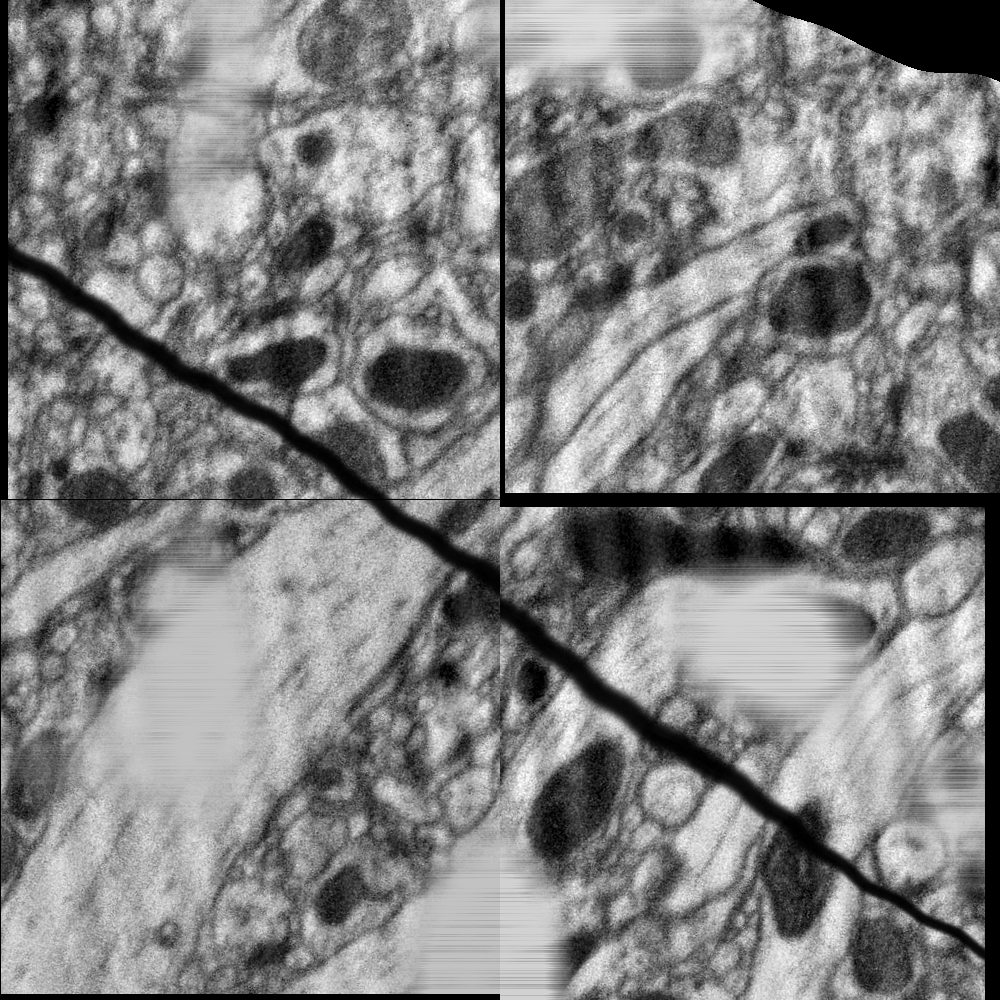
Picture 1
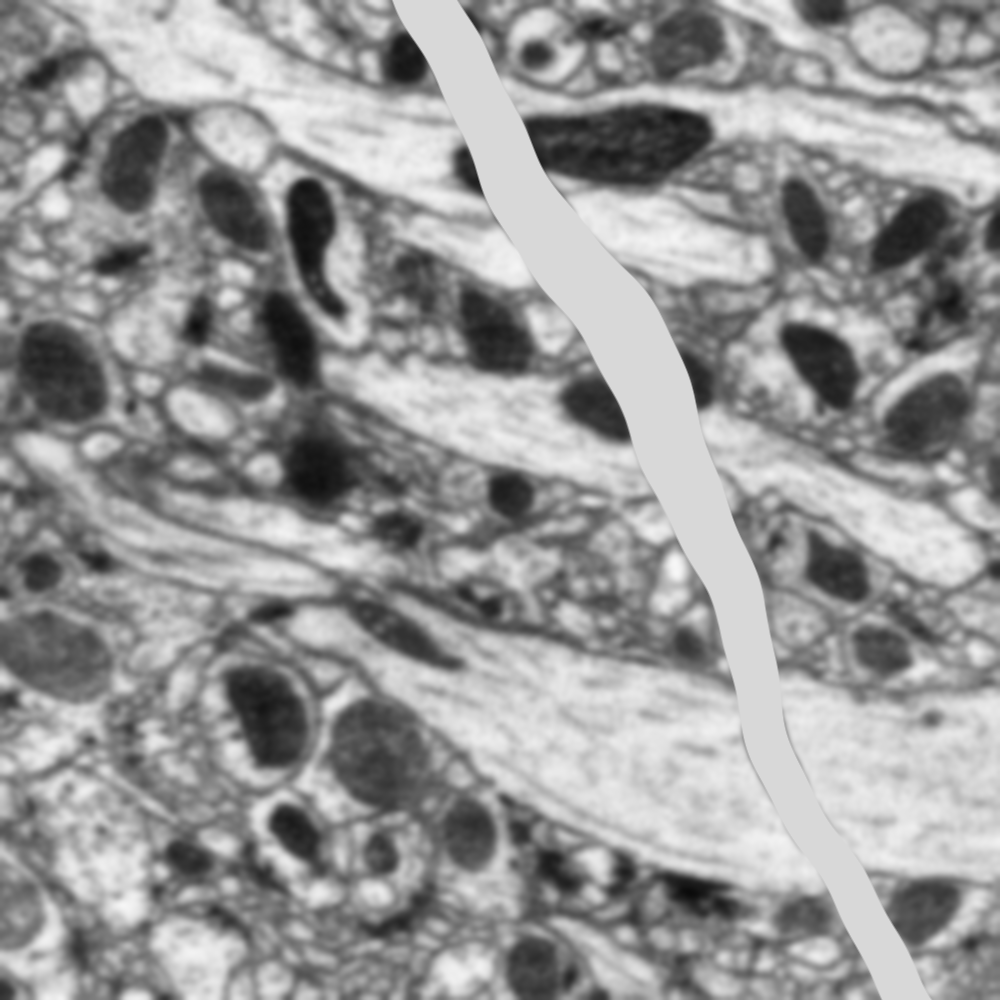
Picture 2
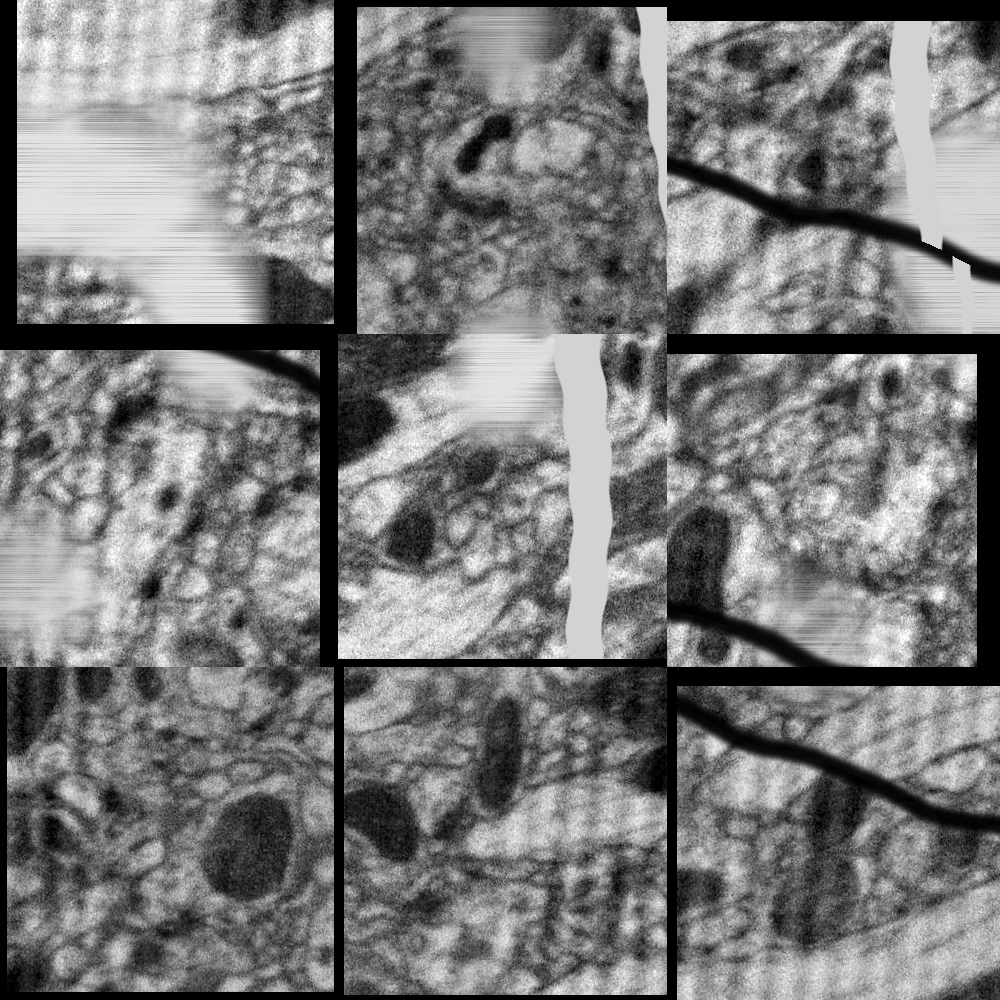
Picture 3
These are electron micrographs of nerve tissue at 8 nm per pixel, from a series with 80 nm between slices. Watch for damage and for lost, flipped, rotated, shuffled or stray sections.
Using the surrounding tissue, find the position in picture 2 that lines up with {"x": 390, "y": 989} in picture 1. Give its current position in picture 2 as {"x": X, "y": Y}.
{"x": 892, "y": 497}

